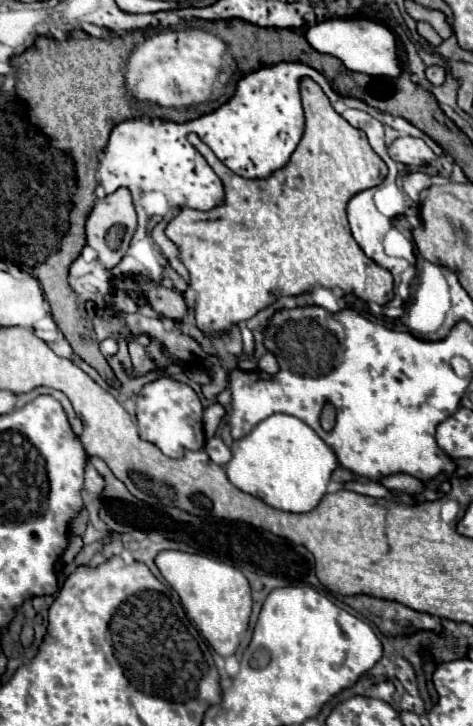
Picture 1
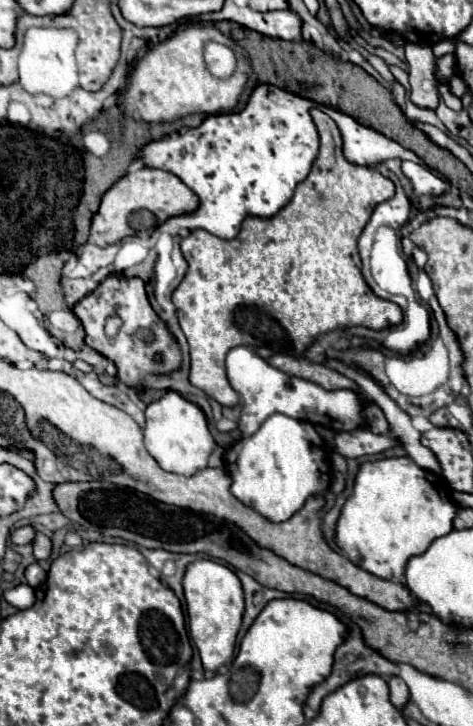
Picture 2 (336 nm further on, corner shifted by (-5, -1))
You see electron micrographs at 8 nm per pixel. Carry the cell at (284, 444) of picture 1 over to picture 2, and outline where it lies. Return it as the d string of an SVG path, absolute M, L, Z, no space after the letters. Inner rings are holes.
M271 415L257 433L239 439L225 455L225 469L233 479L231 493L247 507L255 509L259 515L273 523L287 521L305 501L315 495L321 487L323 491L329 487L331 481L331 467L327 461L327 443L321 439L321 435L313 429L311 423L307 421L297 421L287 415Z

